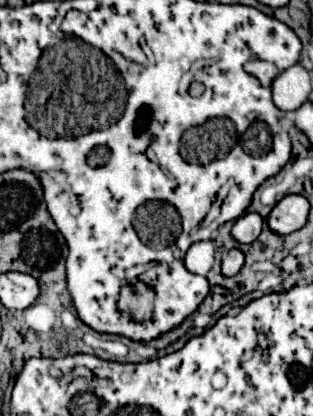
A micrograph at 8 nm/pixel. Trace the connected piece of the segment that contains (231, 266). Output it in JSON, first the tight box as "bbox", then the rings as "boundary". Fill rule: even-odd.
{"bbox":[222,249,244,277],"boundary":[[[230,249],[222,259],[222,273],[226,277],[232,277],[242,269],[242,265],[244,265],[244,253],[240,249]]]}

